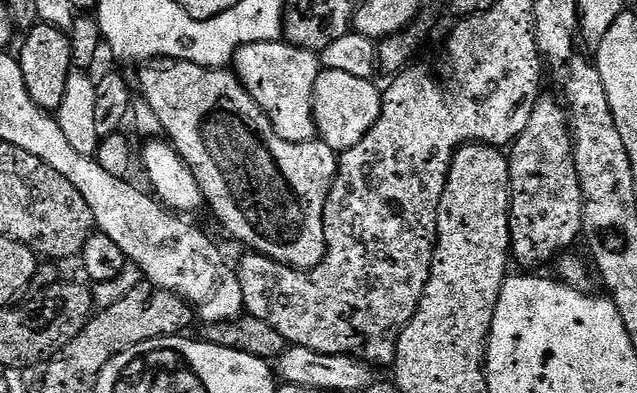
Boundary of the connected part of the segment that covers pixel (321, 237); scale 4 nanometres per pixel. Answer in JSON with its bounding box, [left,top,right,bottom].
[140,60,338,268]

